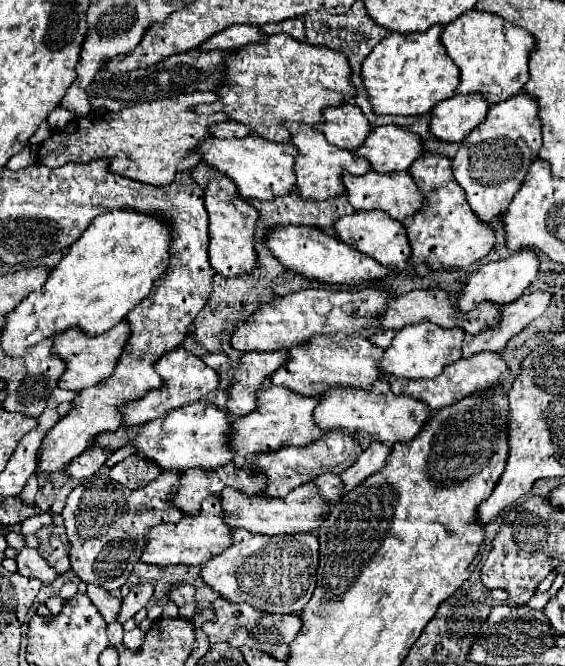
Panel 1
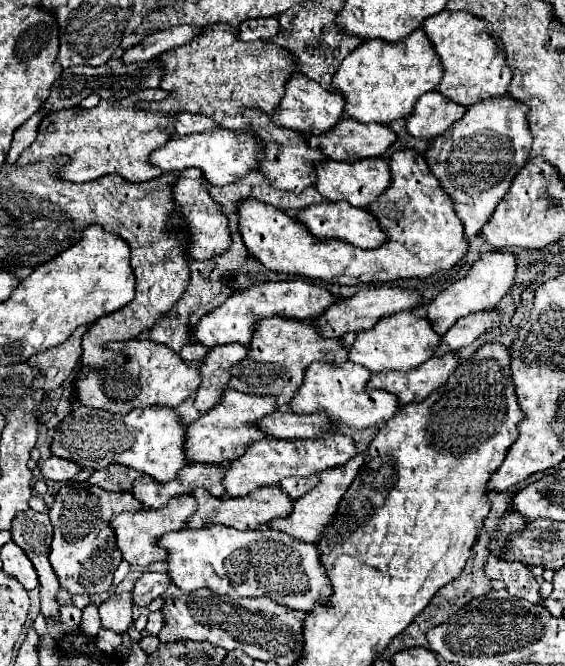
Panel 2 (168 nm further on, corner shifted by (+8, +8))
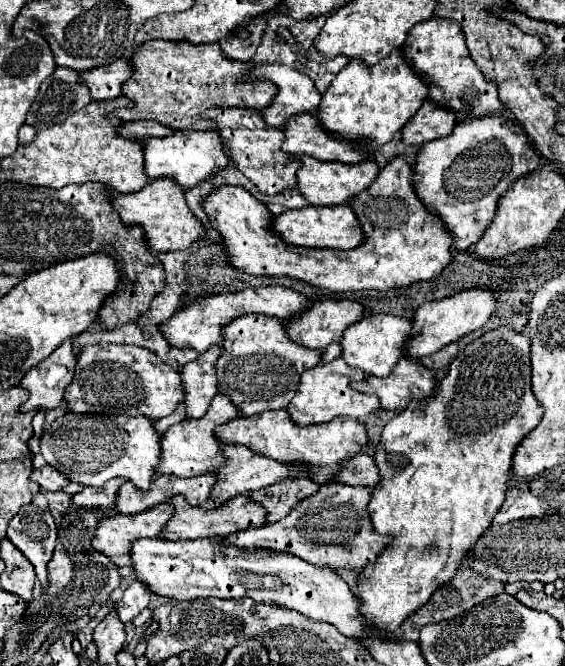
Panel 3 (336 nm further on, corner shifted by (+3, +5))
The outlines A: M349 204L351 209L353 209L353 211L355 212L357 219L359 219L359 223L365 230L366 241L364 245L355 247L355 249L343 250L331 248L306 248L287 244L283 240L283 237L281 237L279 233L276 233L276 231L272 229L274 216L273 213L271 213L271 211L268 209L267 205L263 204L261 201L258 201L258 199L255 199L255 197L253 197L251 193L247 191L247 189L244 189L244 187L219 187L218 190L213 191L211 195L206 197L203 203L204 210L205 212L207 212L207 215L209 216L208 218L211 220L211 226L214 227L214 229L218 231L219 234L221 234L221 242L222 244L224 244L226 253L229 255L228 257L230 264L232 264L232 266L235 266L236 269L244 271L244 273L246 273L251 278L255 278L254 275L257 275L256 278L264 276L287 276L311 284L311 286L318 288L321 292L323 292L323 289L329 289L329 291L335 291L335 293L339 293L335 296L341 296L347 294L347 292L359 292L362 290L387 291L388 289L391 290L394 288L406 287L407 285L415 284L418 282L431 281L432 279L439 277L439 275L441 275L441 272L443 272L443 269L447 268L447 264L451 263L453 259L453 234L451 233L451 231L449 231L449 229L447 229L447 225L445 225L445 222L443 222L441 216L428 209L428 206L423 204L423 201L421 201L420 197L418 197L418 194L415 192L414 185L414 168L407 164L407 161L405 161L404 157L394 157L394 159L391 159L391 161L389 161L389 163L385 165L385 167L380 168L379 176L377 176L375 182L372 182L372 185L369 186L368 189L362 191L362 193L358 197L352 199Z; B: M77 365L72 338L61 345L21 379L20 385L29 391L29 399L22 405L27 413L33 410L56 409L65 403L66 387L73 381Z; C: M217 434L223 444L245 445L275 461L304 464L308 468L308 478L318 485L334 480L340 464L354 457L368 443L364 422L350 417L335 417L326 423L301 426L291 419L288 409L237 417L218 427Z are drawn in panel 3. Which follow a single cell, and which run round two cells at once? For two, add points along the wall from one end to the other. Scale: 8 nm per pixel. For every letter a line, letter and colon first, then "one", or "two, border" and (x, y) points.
A: one
B: one
C: one

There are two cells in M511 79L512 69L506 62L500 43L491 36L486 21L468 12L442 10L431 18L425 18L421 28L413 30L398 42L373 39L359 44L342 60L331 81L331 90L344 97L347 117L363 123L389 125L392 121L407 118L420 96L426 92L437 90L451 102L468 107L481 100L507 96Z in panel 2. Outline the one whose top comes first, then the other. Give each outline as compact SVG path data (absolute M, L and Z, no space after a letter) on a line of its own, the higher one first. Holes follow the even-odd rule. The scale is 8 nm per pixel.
M442 10L442 12L434 14L431 18L425 18L421 28L426 33L442 63L443 76L436 90L443 97L448 98L451 102L456 102L462 107L468 107L481 100L507 96L508 86L512 79L512 69L509 68L506 62L506 56L500 43L491 36L486 21L468 12Z
M418 28L398 42L389 43L384 40L373 39L365 40L359 44L355 50L350 52L349 56L342 60L340 67L333 76L333 81L331 81L331 90L344 97L344 112L347 117L363 123L389 125L392 121L407 118L420 96L436 90L442 76L443 69L440 57L435 53L424 30Z

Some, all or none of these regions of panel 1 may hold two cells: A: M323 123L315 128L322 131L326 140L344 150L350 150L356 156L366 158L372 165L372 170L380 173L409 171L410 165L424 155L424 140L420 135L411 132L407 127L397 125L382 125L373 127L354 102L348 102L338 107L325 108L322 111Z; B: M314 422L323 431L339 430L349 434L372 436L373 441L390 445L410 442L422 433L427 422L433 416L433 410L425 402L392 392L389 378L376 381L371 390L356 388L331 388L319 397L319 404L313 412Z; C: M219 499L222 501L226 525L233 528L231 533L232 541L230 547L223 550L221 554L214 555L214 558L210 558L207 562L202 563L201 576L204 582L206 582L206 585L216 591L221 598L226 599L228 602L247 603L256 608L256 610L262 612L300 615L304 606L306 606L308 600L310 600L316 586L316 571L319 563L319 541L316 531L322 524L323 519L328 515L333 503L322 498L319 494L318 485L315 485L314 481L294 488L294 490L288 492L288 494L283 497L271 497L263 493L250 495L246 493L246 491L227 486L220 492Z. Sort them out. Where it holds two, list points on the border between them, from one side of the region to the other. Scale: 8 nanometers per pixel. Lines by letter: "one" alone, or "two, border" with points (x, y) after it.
A: two, border (373, 127), (363, 140), (353, 153)
B: one
C: two, border (233, 529), (244, 528), (264, 534), (315, 533)

